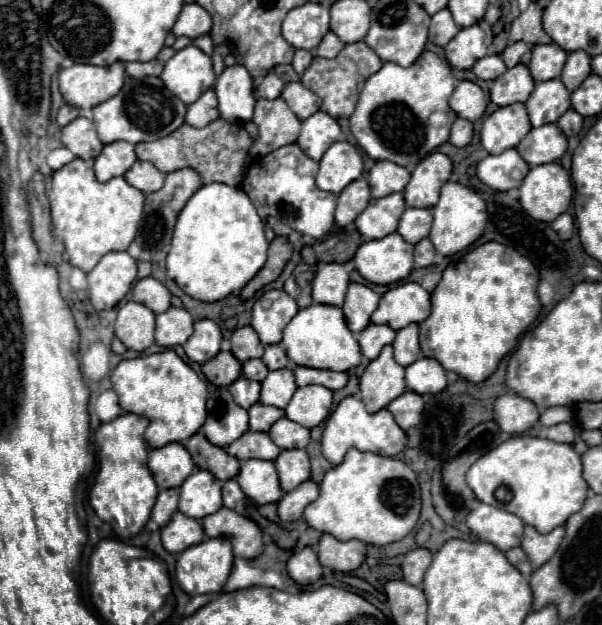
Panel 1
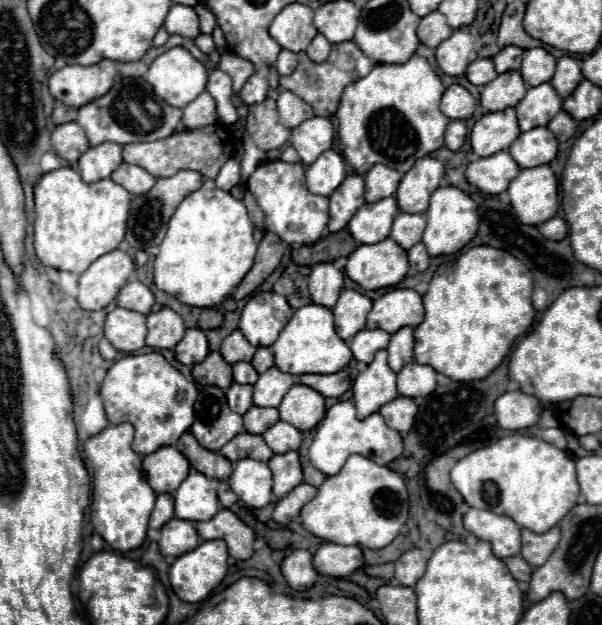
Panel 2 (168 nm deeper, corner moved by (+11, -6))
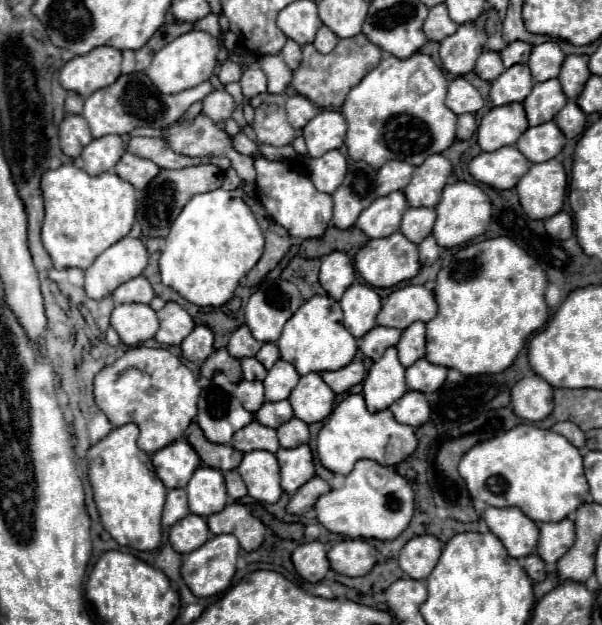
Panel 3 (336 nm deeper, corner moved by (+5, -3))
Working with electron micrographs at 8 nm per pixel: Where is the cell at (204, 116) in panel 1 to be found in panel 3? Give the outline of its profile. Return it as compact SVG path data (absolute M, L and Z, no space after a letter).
M214 91L204 99L204 113L216 123L230 119L234 109L236 109L236 101L226 91Z

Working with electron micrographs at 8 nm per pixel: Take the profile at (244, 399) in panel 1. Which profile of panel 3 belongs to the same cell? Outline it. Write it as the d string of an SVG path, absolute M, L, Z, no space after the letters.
M240 381L236 385L236 397L242 401L242 407L250 413L256 413L264 403L264 385L262 381Z

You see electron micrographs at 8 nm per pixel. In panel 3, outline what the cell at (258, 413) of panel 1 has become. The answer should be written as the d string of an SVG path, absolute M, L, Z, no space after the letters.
M276 401L276 403L264 403L258 411L256 411L256 421L260 421L266 427L278 429L278 425L290 421L294 417L292 413L292 405L290 401Z

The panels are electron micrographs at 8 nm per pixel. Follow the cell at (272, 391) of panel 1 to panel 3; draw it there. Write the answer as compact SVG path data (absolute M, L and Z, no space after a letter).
M278 359L274 367L268 371L268 377L264 379L266 389L266 401L282 401L288 399L292 389L298 385L298 371L288 361Z

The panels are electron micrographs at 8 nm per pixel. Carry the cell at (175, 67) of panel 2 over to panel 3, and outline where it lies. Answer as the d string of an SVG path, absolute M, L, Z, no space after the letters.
M192 29L190 33L184 33L182 37L176 37L172 43L168 43L166 47L162 47L154 57L152 63L146 69L146 75L150 77L150 81L154 81L154 87L160 93L180 93L184 89L196 87L202 81L210 79L210 75L216 69L216 57L220 51L220 43L214 35L206 33L206 31L196 31Z

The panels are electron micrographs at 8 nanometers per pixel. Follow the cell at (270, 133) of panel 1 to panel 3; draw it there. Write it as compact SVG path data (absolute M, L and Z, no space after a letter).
M286 93L266 95L262 105L256 109L252 129L256 133L258 143L284 147L296 139L292 125L286 121L286 97Z

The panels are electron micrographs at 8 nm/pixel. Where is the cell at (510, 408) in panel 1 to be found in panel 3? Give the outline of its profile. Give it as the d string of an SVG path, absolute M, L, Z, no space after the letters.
M532 375L520 379L512 387L512 409L526 421L542 421L554 409L552 387L542 377Z

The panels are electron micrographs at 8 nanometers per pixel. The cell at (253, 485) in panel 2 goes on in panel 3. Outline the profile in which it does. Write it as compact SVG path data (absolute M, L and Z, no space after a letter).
M266 451L244 453L244 459L238 465L238 473L244 479L250 497L264 503L276 503L280 499L282 495L280 467L274 453Z

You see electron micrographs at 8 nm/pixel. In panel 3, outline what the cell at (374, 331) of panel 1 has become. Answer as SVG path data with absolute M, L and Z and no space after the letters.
M374 327L372 331L368 331L364 337L362 337L362 345L360 345L360 351L370 357L372 361L380 359L382 353L396 345L400 341L400 335L402 331L400 329L392 329L392 327Z

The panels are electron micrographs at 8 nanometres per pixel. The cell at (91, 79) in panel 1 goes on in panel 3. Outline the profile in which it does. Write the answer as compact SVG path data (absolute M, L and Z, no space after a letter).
M102 45L86 55L70 59L60 69L60 85L82 97L92 95L96 89L112 85L120 77L122 53L114 47Z

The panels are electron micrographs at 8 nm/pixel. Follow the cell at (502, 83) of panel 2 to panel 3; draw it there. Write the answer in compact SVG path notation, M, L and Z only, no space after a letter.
M512 65L496 81L492 81L490 99L494 105L508 105L514 101L524 101L534 87L528 65Z

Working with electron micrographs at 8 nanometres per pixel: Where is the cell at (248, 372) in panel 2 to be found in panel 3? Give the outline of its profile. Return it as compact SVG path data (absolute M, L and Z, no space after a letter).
M254 357L242 359L242 371L244 371L244 379L246 381L254 381L254 379L260 379L262 381L266 377L264 365L258 359L254 359Z

